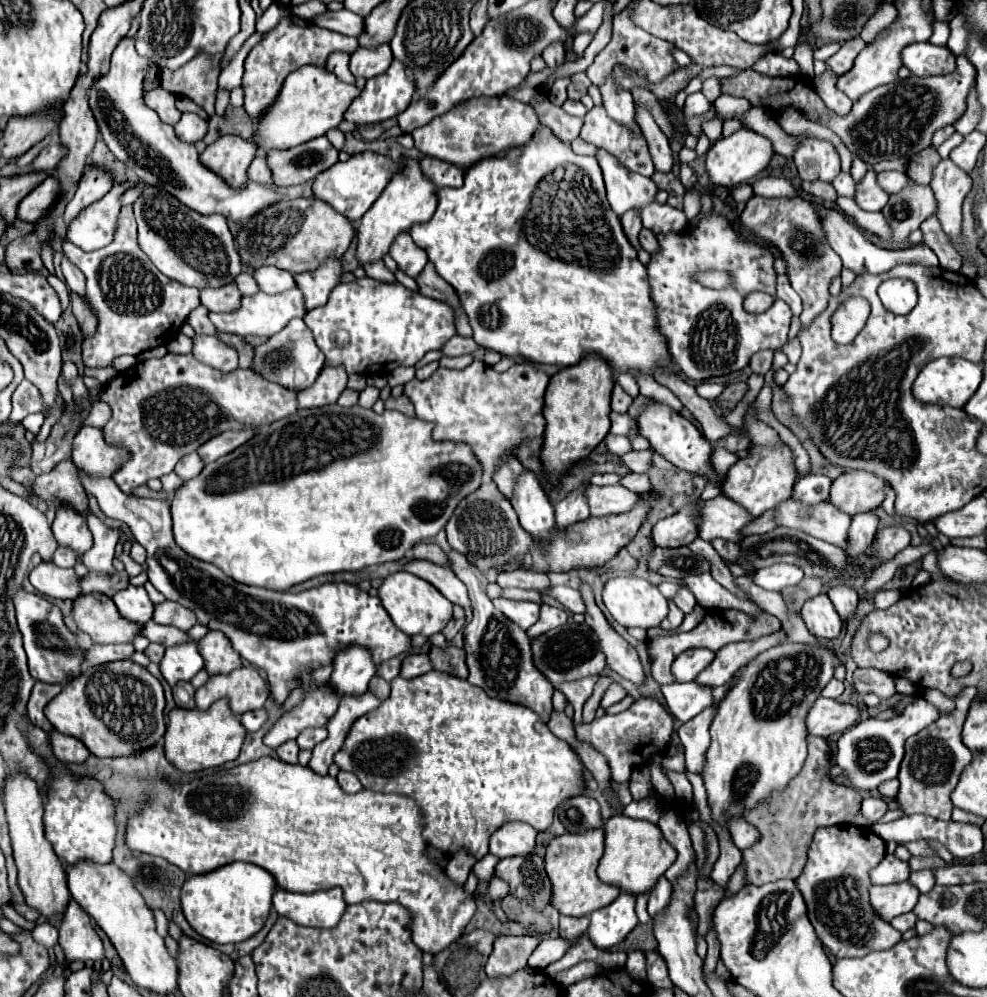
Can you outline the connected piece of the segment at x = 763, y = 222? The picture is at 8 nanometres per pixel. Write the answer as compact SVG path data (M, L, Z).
M752 196L740 216L740 224L746 228L748 236L760 240L764 244L776 246L786 264L788 264L788 278L796 294L802 298L804 312L800 316L802 326L808 326L814 316L818 316L828 306L828 286L834 276L840 274L842 262L830 244L826 242L826 234L822 234L820 216L812 202L802 198L764 198Z

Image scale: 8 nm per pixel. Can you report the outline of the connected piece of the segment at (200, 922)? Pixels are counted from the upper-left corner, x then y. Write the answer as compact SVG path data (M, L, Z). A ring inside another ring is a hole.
M234 862L214 872L192 876L182 888L182 912L188 924L216 944L234 944L252 938L266 922L272 908L272 894L278 890L274 876L254 864Z

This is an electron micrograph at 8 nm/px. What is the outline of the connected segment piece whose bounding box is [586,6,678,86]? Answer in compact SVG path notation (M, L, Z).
M628 6L614 16L614 34L610 44L594 58L594 62L586 68L586 76L592 80L592 84L600 84L600 62L608 62L608 64L626 64L634 70L644 70L650 82L660 82L662 78L666 78L668 74L672 74L678 66L672 58L672 44L660 38L654 38L652 34L648 34L646 30L642 30L640 26L634 24L634 20L630 18L630 10Z

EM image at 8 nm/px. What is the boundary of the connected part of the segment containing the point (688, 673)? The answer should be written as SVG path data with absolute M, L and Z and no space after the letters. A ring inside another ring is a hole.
M708 648L686 650L674 660L672 674L676 676L678 682L692 682L712 660L714 660L714 652Z

